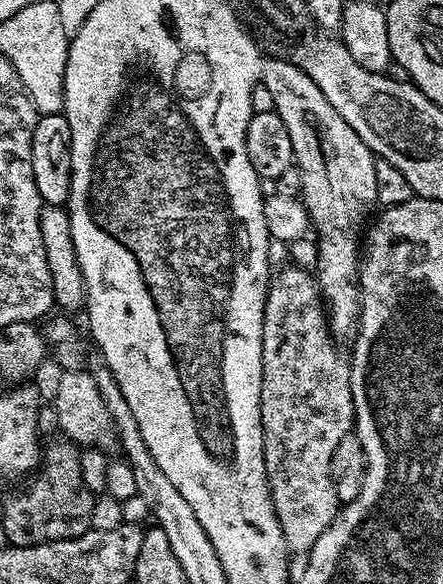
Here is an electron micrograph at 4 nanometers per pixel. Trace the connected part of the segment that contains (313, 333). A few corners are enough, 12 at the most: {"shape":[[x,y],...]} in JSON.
{"shape":[[273,276],[260,421],[291,552],[332,525],[354,431],[318,280]]}

